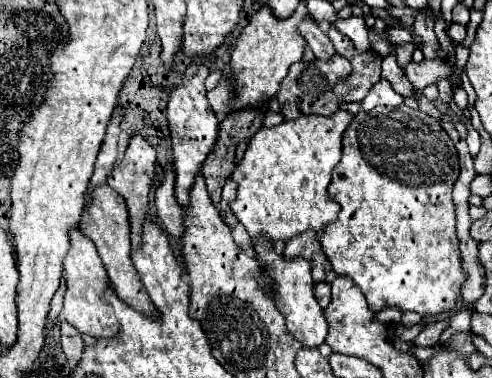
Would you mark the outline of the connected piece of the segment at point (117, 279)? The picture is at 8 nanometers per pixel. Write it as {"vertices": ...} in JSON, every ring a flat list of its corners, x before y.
{"vertices":[[110,186,96,188,96,190,92,190,92,194,94,194,94,202,88,208,84,208,84,214,80,220,80,230,96,244,98,254,106,266,106,272,114,284,118,298,124,300,134,310,142,312,144,316,158,320,160,312,150,302,150,296,142,288,140,276,138,276,138,272,132,264,132,258,130,258,130,224,128,224,128,208,124,204,124,198,118,196]]}

